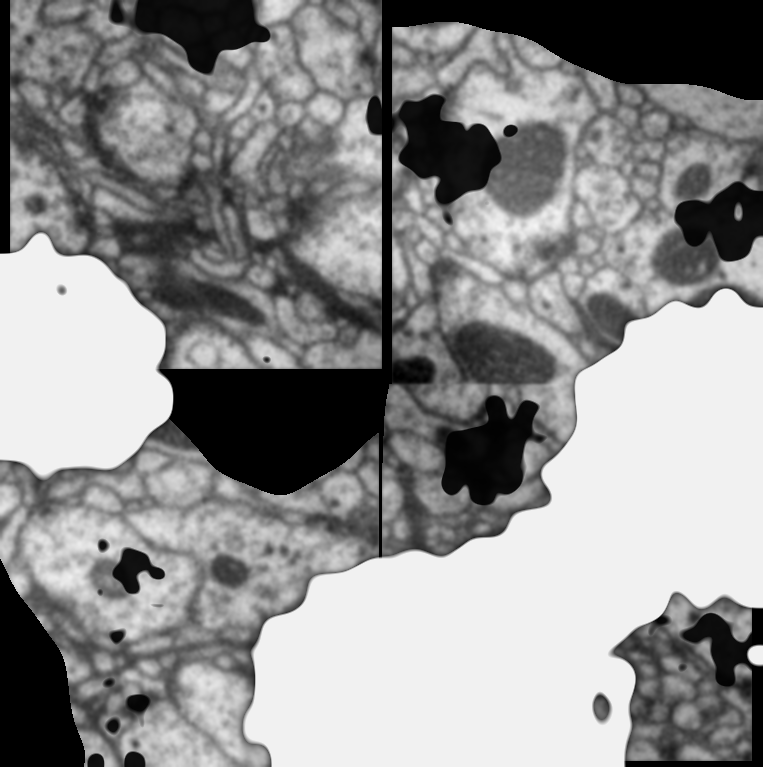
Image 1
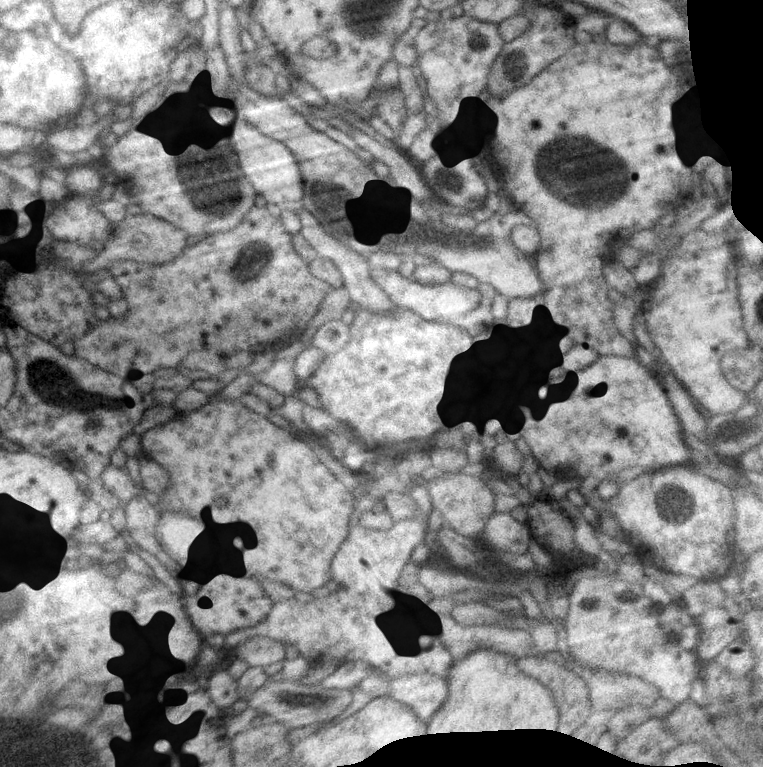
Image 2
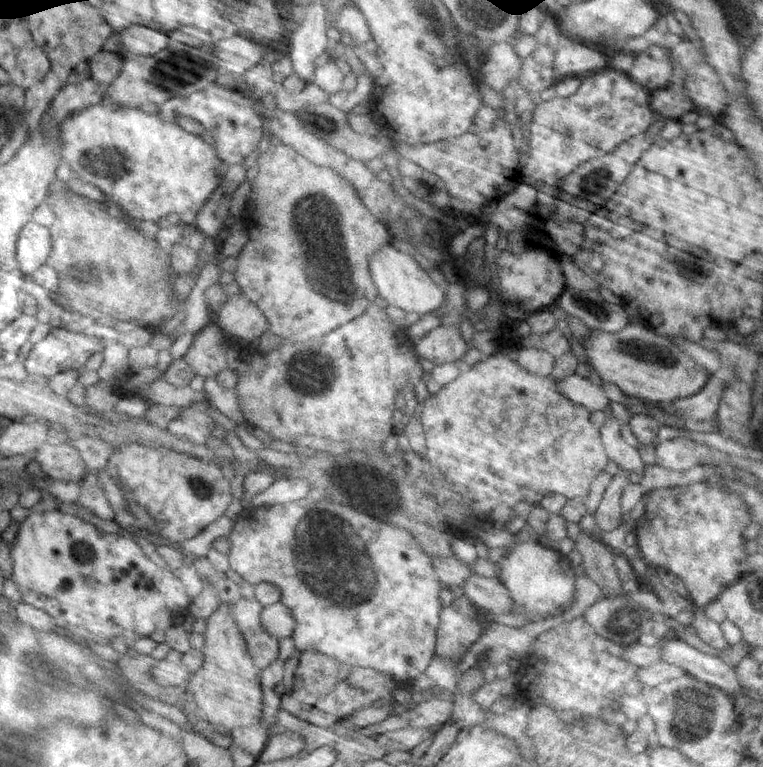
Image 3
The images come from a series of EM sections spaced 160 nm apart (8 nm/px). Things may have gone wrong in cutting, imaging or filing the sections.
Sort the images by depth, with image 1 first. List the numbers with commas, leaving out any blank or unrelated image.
1, 2, 3

